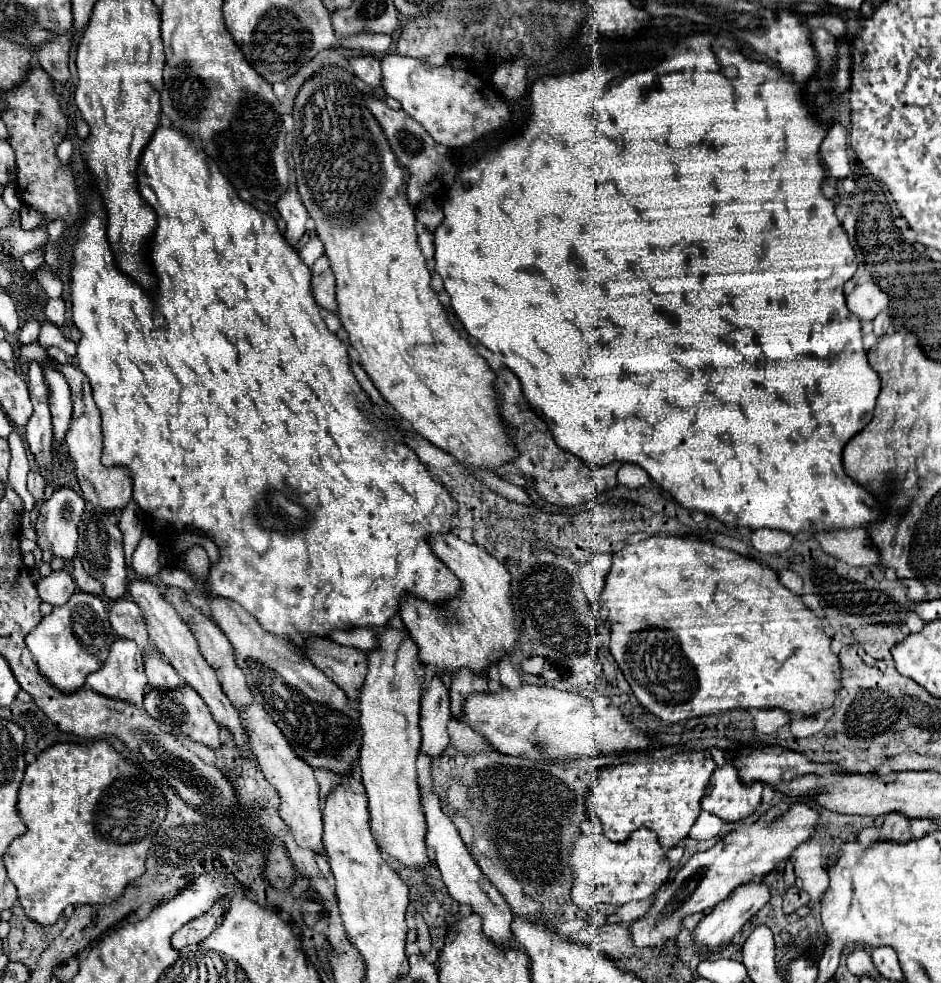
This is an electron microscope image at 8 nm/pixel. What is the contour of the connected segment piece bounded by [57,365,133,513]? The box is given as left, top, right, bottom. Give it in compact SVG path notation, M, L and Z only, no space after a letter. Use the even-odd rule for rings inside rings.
M57 365L57 369L65 375L69 387L71 387L71 401L73 401L73 419L69 425L69 433L65 439L67 453L75 463L75 475L83 493L83 499L93 503L95 507L109 511L109 513L121 513L125 505L131 501L133 481L123 467L103 467L101 463L101 451L103 451L103 439L101 439L101 419L97 405L91 397L91 385L89 379L73 365Z

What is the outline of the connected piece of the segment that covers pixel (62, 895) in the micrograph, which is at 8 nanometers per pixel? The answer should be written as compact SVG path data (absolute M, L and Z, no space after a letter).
M107 741L89 745L57 743L45 749L33 765L27 765L19 787L17 811L27 825L27 833L17 837L3 863L9 879L17 887L19 903L25 915L39 925L57 923L69 905L103 905L121 897L127 883L141 877L145 857L161 821L167 801L153 777L141 777L143 767L123 759Z

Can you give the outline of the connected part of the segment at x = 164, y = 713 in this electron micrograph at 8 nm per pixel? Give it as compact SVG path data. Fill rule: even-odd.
M183 687L181 691L179 691L179 689L177 689L177 691L167 691L167 693L149 691L149 693L145 695L143 707L145 707L145 711L147 711L153 719L157 719L157 721L165 723L167 727L171 727L171 729L175 729L175 731L191 737L195 743L201 743L201 745L205 745L205 747L209 747L209 749L219 749L219 747L221 747L221 729L219 729L219 725L213 721L213 715L211 715L211 711L207 709L205 701L203 701L203 699L199 697L199 693L193 691L191 687Z

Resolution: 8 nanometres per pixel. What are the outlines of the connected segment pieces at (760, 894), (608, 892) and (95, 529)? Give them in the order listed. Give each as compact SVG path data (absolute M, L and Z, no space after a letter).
M745 883L733 895L721 901L695 929L693 941L703 947L721 947L731 941L735 933L769 901L769 887L765 883Z
M649 829L633 831L625 843L613 843L607 837L589 837L581 833L571 851L571 867L575 871L571 899L585 911L601 903L625 905L629 901L647 899L669 879L671 871L665 849L657 843L657 835Z
M95 511L91 515L85 515L79 521L79 559L85 567L85 571L97 579L103 585L103 595L111 601L121 599L127 591L127 567L123 557L123 535L115 521L107 517L101 511Z

